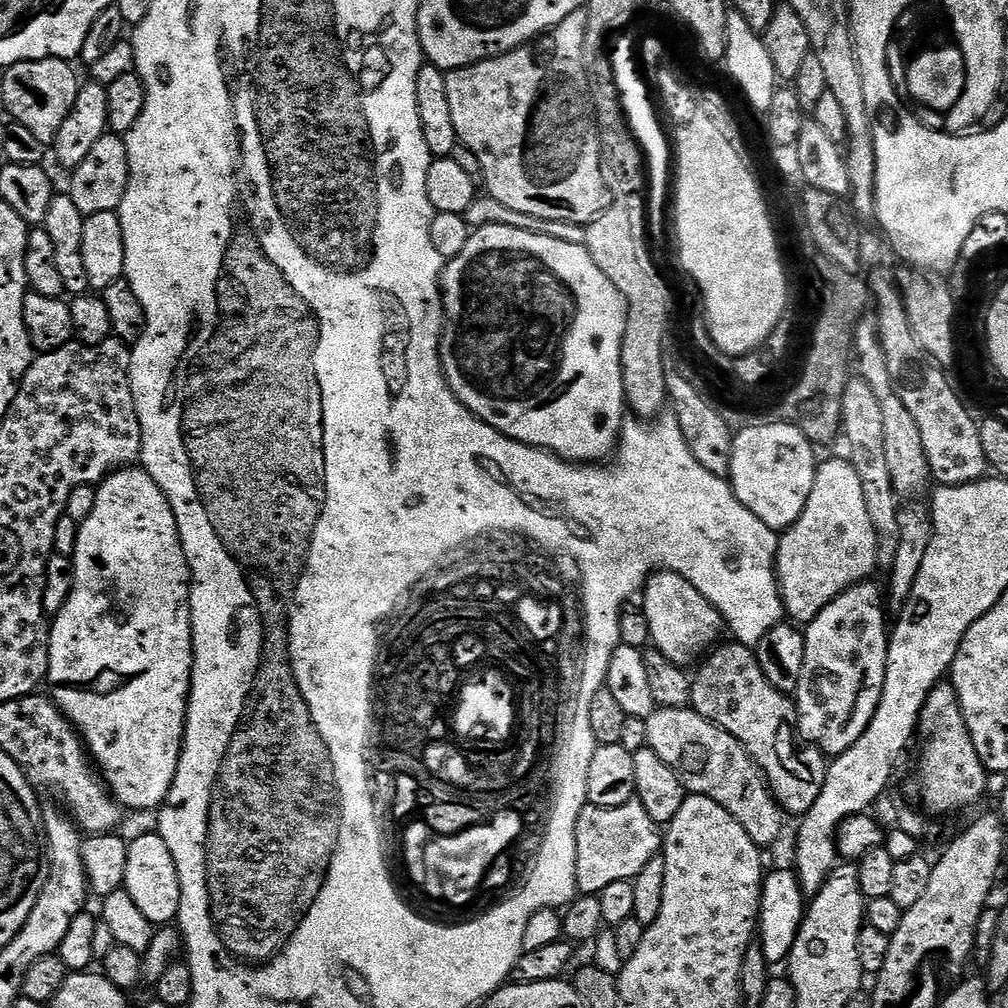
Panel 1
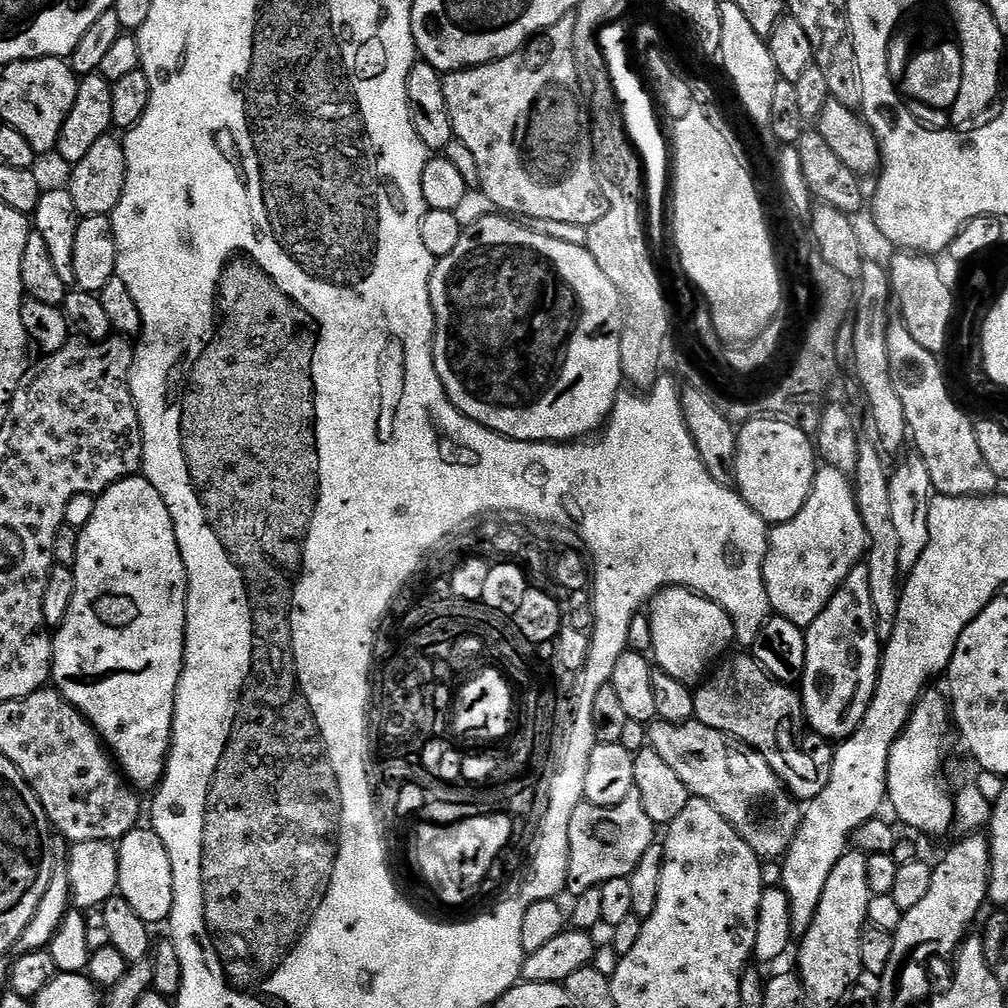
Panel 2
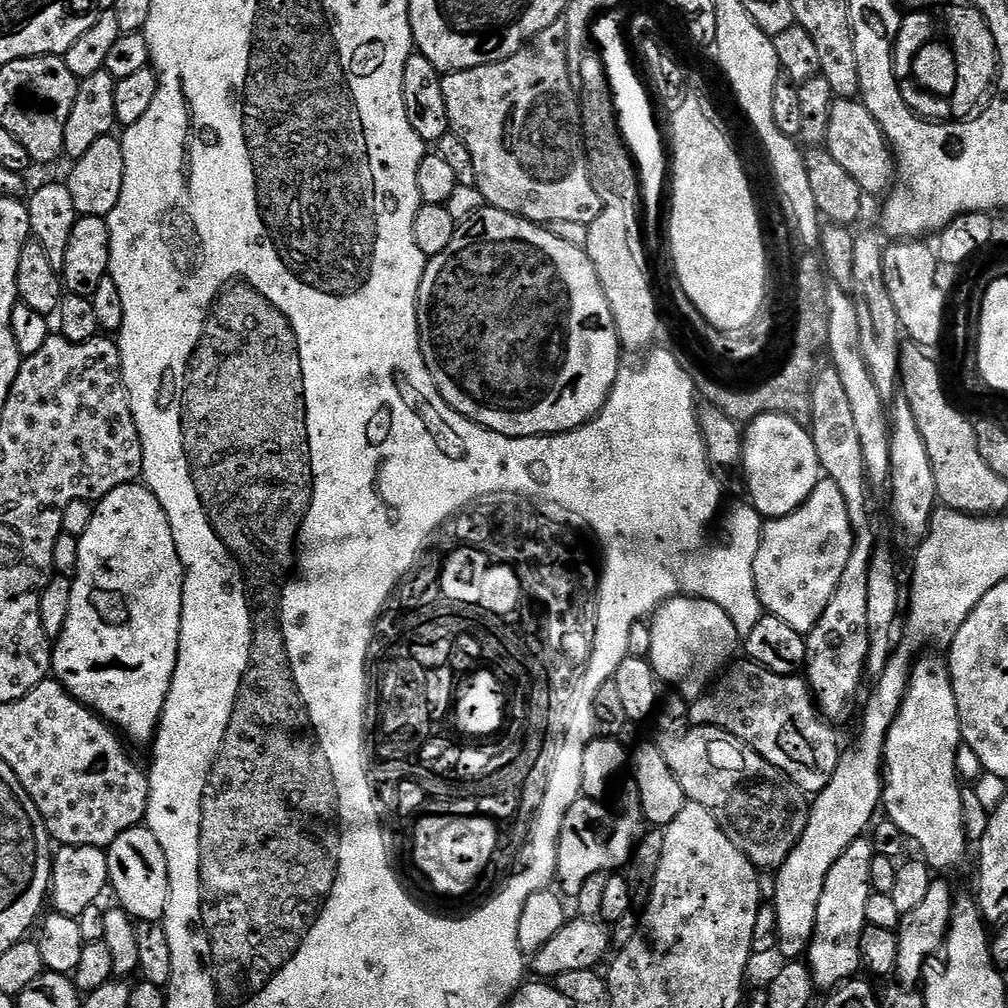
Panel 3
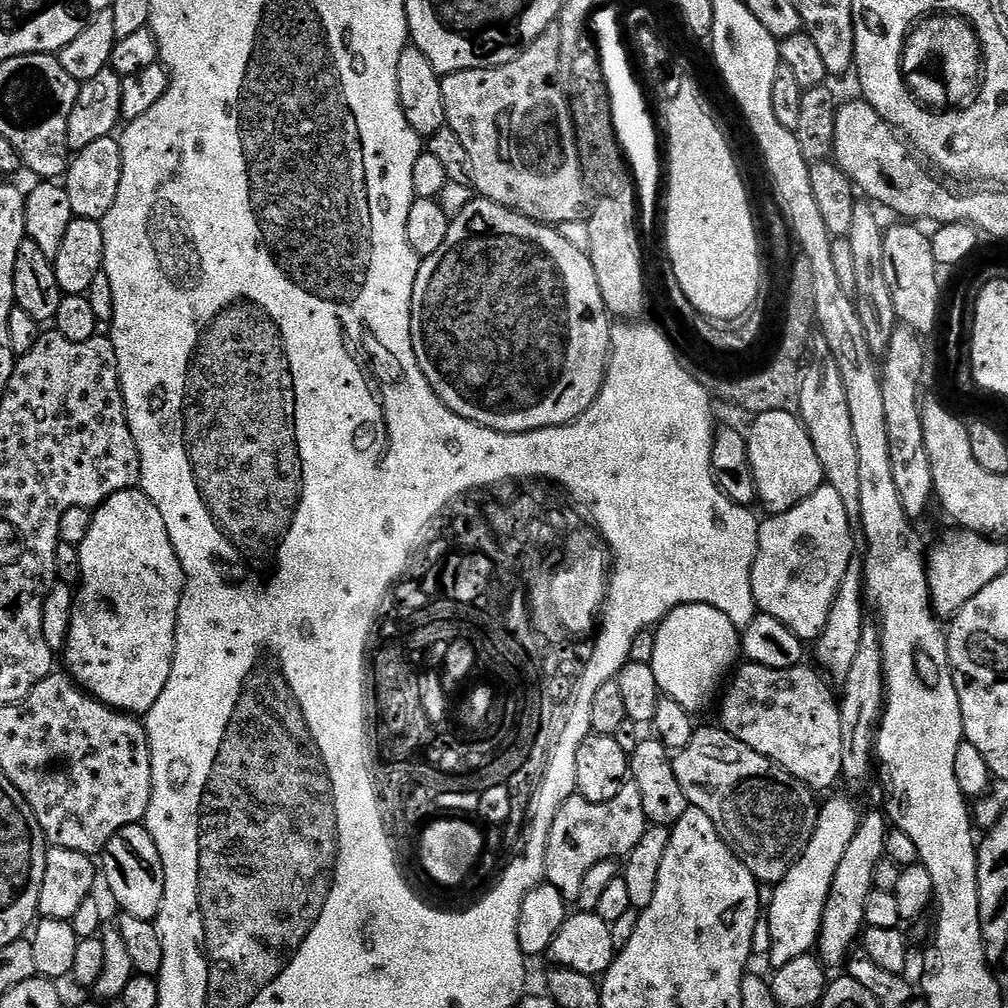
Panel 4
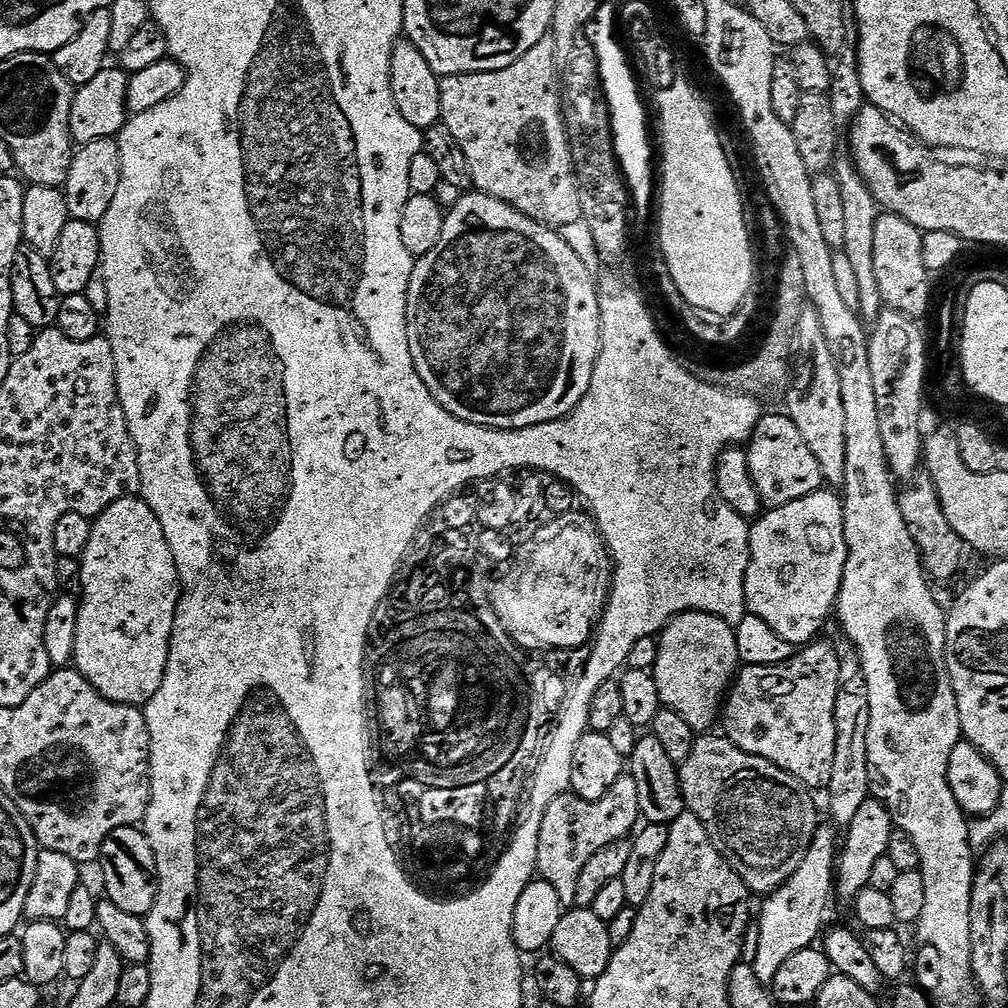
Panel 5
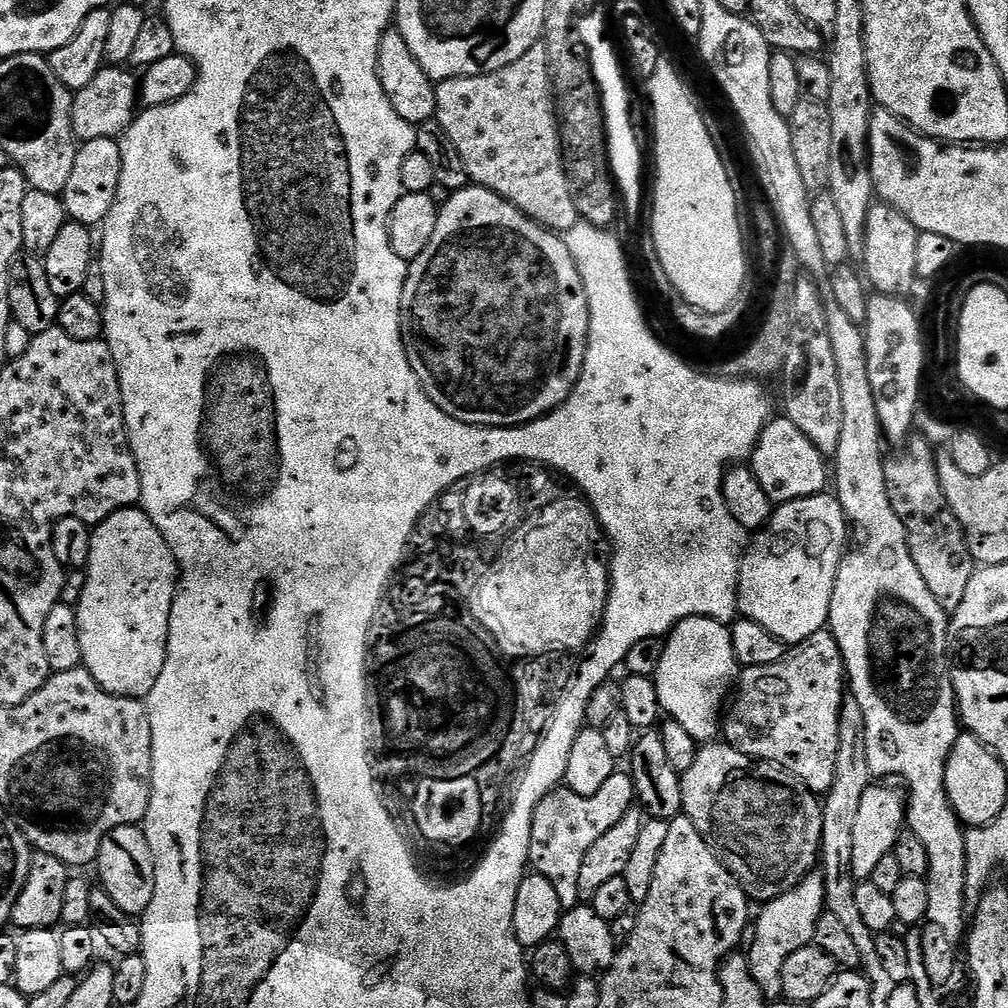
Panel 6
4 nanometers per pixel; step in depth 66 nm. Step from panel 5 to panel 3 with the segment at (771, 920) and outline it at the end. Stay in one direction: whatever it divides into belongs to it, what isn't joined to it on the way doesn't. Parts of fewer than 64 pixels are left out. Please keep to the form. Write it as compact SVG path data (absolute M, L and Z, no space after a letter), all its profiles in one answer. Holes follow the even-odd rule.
M908 644L901 648L899 645L893 651L886 662L886 670L882 670L875 681L876 689L869 694L868 701L867 696L863 701L856 745L841 755L830 782L821 792L815 793L808 810L806 830L802 830L802 838L796 843L794 850L790 850L786 862L782 862L775 873L774 909L777 916L778 952L785 956L785 961L799 961L807 953L814 934L814 922L818 918L818 898L822 898L822 886L826 886L826 874L830 874L830 866L834 866L834 862L842 858L850 842L861 839L869 831L873 823L872 815L881 807L884 747L890 734L890 726L898 716L908 689L913 660L912 648Z

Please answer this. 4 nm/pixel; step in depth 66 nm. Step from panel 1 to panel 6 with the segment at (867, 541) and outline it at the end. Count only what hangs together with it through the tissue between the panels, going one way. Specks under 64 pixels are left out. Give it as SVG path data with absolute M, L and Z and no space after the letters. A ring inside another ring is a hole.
M821 494L818 496L807 496L801 500L791 500L790 502L779 505L779 507L773 511L772 520L768 523L768 526L755 533L747 545L744 561L740 567L740 581L738 582L739 615L750 622L758 622L758 626L762 626L762 630L770 630L770 634L774 634L774 638L778 638L786 646L801 644L803 640L808 640L814 634L825 631L828 623L828 615L830 614L830 602L834 598L834 582L838 578L840 563L844 560L849 544L850 525L848 517L844 515L844 507L840 504L840 501L836 499L835 495Z

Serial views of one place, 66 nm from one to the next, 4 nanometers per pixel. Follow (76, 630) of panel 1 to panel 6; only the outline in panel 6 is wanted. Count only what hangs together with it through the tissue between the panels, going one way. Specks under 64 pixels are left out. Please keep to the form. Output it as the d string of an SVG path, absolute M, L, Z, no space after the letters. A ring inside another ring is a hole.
M133 506L110 514L110 518L106 518L102 523L92 528L92 549L90 550L86 571L88 577L86 578L84 593L80 603L75 605L76 617L78 618L78 642L82 642L83 667L87 668L88 673L96 679L98 686L102 686L110 694L129 696L135 700L146 698L150 694L150 690L154 690L154 682L158 682L158 674L162 674L162 666L166 662L168 631L170 630L170 610L176 601L176 589L180 579L180 569L176 562L176 555L170 550L166 538L162 538L158 526L154 526L152 519L144 513L143 507Z

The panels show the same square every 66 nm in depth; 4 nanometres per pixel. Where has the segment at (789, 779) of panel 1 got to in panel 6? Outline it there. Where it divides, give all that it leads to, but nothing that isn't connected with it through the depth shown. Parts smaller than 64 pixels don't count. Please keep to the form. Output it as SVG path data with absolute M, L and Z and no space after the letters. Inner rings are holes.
M825 630L789 647L778 662L739 673L722 736L742 754L776 764L812 792L826 794L834 782L838 726L845 699L842 650L831 630Z

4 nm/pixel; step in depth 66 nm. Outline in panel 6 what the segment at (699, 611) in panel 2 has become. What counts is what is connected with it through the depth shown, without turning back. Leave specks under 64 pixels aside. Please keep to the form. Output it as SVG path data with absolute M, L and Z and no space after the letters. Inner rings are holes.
M691 616L676 623L675 628L668 633L663 644L664 653L661 654L660 660L658 656L658 667L654 672L663 715L669 720L678 722L678 726L682 726L688 731L690 738L694 738L698 742L715 741L721 735L722 717L725 715L730 693L738 680L738 665L734 654L731 627L705 616Z

